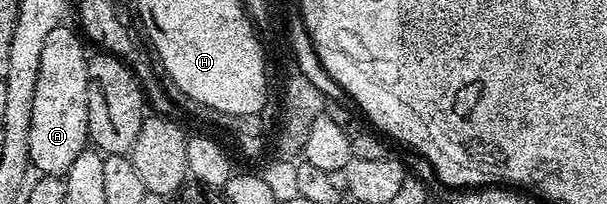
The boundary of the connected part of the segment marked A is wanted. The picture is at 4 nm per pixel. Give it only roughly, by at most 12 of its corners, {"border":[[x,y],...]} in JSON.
{"border":[[45,36],[27,156],[66,175],[89,146],[83,42]]}

